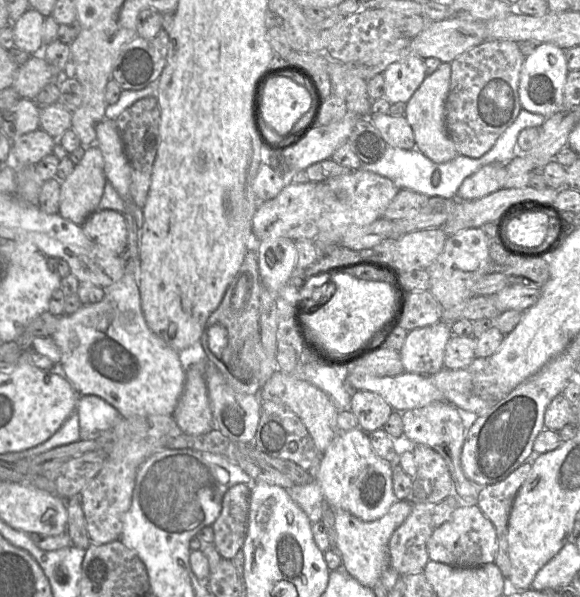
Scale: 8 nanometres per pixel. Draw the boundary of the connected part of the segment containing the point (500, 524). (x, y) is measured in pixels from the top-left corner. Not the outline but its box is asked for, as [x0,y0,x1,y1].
[476,459,531,579]

